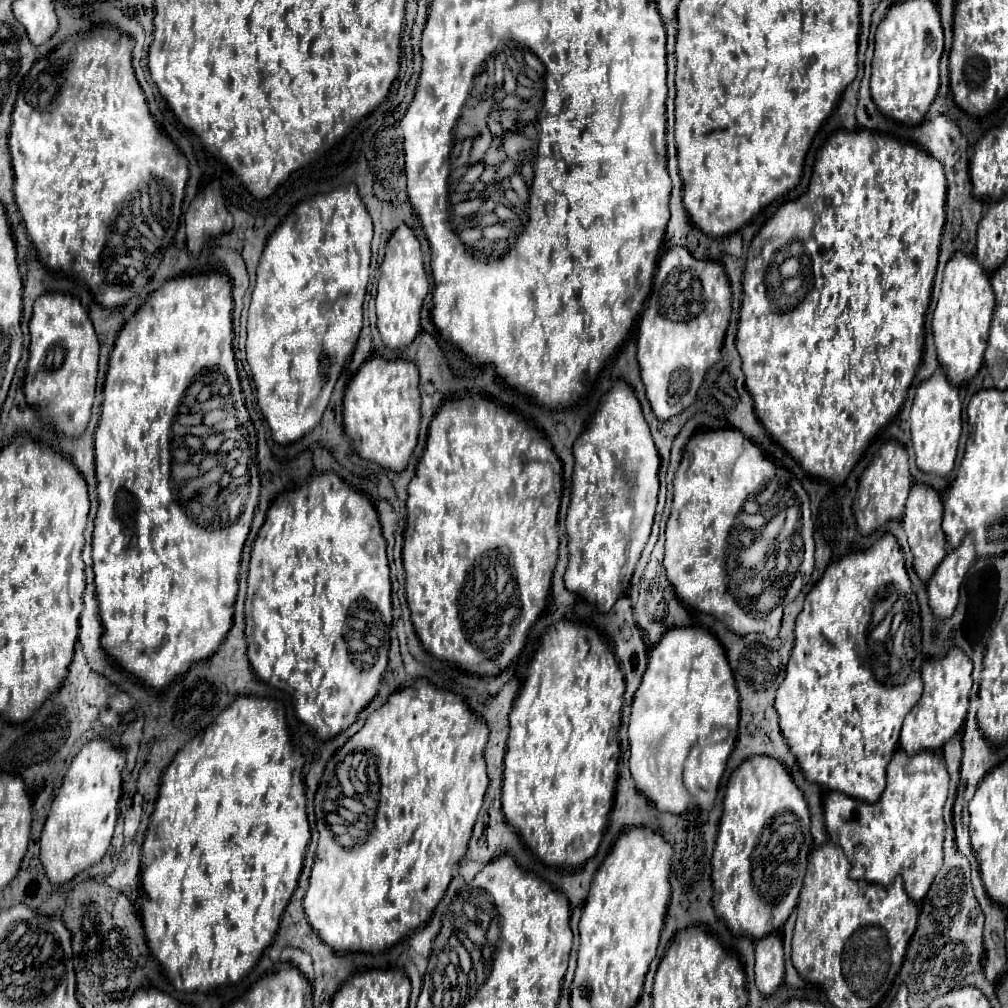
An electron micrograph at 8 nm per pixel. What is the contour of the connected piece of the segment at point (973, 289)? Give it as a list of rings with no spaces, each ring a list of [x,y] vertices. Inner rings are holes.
[[[954,253],[946,263],[942,277],[942,291],[932,319],[934,343],[938,361],[952,375],[952,383],[962,385],[970,381],[982,367],[982,357],[988,345],[988,327],[994,311],[994,291],[988,271],[976,261],[974,255]]]

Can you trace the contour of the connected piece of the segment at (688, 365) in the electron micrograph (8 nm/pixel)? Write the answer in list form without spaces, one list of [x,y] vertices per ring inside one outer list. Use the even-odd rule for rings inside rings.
[[[672,247],[658,263],[652,291],[646,299],[644,311],[638,321],[638,363],[642,371],[642,381],[646,385],[646,397],[658,415],[658,419],[670,419],[696,399],[698,387],[704,381],[706,371],[720,361],[720,347],[732,313],[732,291],[730,281],[716,261],[696,259],[684,247]]]

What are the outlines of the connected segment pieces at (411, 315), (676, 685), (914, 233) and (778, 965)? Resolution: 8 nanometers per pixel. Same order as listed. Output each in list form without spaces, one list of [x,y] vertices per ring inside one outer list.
[[[400,225],[388,245],[386,255],[380,265],[380,279],[378,279],[378,295],[376,295],[376,313],[378,313],[378,331],[382,341],[388,349],[402,349],[408,347],[418,331],[420,331],[420,309],[424,297],[428,295],[428,277],[424,271],[424,259],[420,241],[408,225]]]
[[[674,627],[652,647],[648,667],[632,701],[628,741],[630,771],[644,797],[654,801],[660,811],[682,813],[690,803],[710,809],[726,761],[732,753],[738,731],[738,691],[728,657],[720,641],[702,627]]]
[[[838,129],[818,149],[808,189],[798,199],[784,203],[764,223],[748,247],[744,269],[744,299],[736,333],[736,347],[742,357],[746,389],[754,397],[754,409],[762,425],[814,477],[844,483],[860,459],[864,447],[878,433],[878,429],[898,415],[906,399],[906,391],[912,383],[924,349],[924,315],[930,305],[932,283],[938,265],[938,245],[944,229],[944,201],[946,177],[942,165],[924,149],[912,143],[902,145],[898,139],[870,129]]]
[[[768,933],[756,941],[756,985],[764,997],[772,995],[784,979],[782,937]]]

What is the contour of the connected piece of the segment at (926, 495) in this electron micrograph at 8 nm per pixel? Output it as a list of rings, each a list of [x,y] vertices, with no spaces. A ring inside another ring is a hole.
[[[914,483],[914,487],[910,489],[910,495],[908,495],[908,501],[906,501],[902,523],[904,523],[908,543],[910,543],[910,549],[914,555],[914,569],[916,569],[918,577],[926,583],[932,577],[936,563],[940,563],[940,559],[944,559],[944,555],[946,555],[946,537],[942,531],[942,497],[940,497],[940,493],[936,489],[932,489],[930,485]]]

